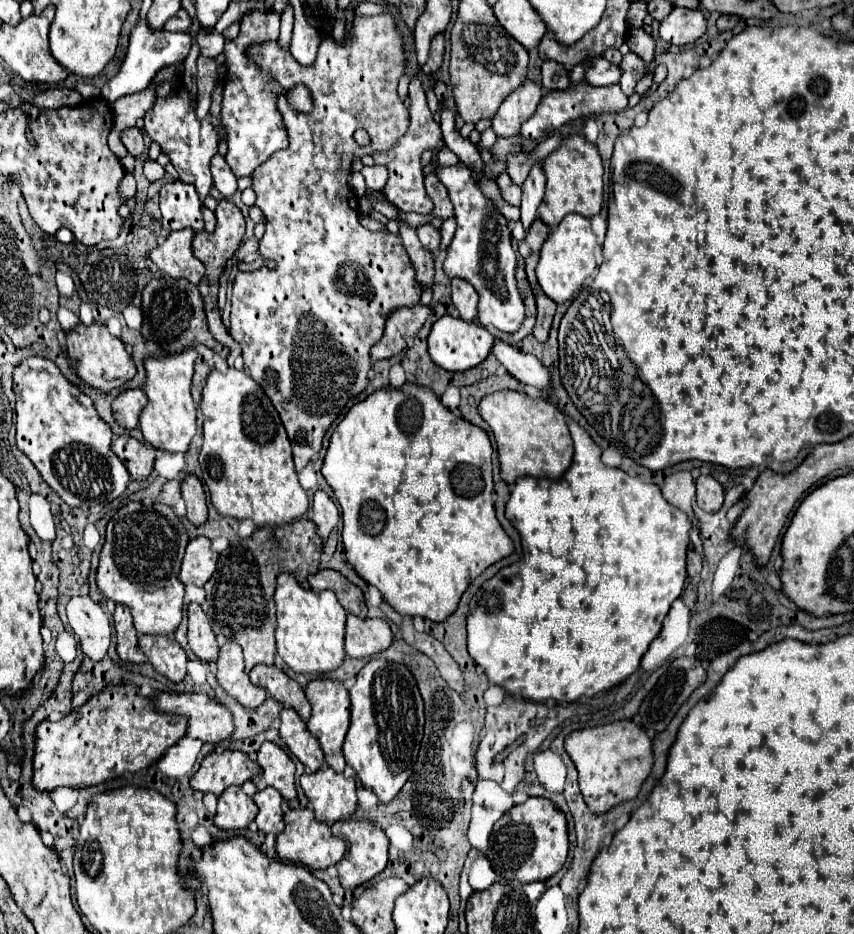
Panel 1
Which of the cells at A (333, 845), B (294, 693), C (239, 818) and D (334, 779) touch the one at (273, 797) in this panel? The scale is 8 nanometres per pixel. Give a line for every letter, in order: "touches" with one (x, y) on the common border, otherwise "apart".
A: touches (285, 824)
B: apart
C: touches (257, 808)
D: apart

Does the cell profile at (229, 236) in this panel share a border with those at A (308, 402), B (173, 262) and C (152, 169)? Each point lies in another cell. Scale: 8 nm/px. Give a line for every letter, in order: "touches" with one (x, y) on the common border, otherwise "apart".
A: touches (236, 341)
B: touches (197, 258)
C: apart

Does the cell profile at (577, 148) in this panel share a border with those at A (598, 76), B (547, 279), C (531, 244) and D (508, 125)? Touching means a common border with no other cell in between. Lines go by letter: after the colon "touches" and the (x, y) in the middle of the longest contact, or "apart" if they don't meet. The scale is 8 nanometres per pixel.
A: apart
B: touches (570, 213)
C: touches (543, 222)
D: apart

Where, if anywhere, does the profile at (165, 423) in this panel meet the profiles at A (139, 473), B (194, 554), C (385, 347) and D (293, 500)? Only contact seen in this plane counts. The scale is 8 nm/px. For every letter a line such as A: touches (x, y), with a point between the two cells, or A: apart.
A: touches (149, 444)
B: apart
C: apart
D: touches (199, 417)

